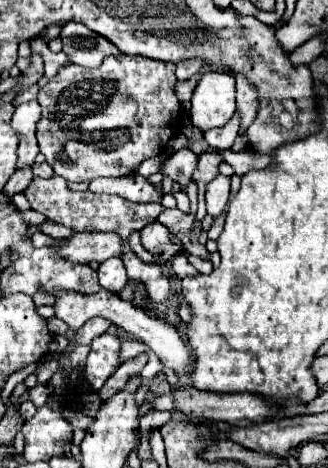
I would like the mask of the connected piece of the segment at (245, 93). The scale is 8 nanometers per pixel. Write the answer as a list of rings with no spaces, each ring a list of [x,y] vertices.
[[[237,76],[237,116],[241,118],[241,124],[239,124],[239,134],[245,134],[249,124],[255,120],[255,114],[257,114],[257,90],[243,78],[243,76]]]

